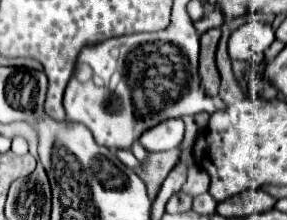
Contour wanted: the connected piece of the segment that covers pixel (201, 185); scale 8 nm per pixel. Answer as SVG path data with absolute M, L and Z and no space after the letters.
M193 169L189 173L189 179L187 179L183 191L191 197L199 197L199 195L207 193L209 191L209 175L205 175L205 171L201 171L201 169Z

